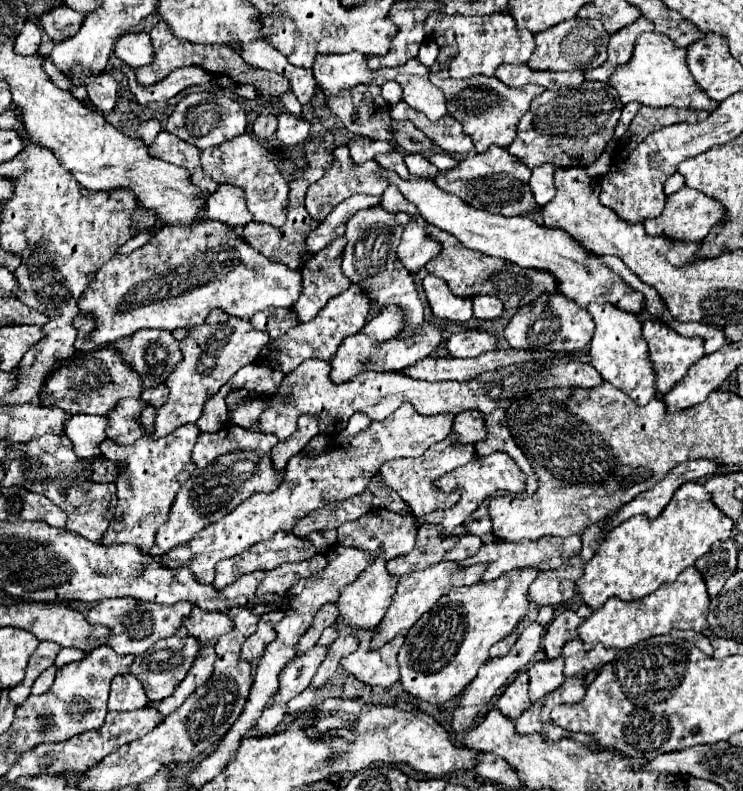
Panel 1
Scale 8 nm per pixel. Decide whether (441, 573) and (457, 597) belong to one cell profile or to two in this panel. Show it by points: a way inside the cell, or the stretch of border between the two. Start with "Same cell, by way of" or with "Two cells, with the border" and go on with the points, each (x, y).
Two cells, with the border (405, 635), (420, 619), (420, 616), (429, 612), (436, 605), (436, 602), (452, 588), (468, 587), (481, 581)

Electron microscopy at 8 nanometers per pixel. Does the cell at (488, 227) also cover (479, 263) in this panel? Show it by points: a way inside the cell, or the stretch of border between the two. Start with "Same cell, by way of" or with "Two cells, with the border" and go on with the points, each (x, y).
Two cells, with the border (430, 226), (437, 226), (440, 230), (452, 234), (466, 248), (477, 250), (495, 259), (509, 260), (522, 268), (552, 273), (557, 283)

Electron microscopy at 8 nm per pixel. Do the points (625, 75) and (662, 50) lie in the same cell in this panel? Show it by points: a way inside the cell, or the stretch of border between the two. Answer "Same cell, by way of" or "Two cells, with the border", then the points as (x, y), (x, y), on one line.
Same cell, by way of (645, 66)

